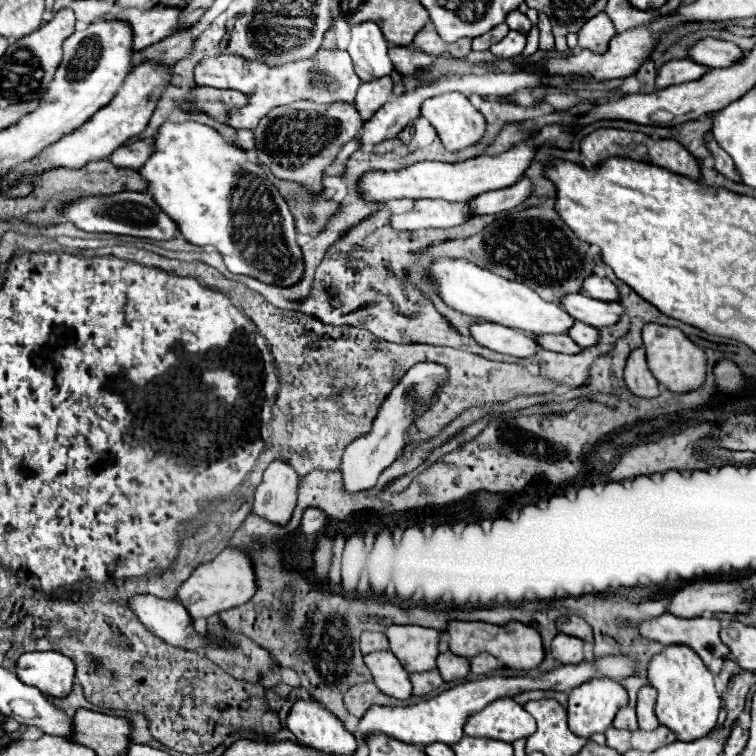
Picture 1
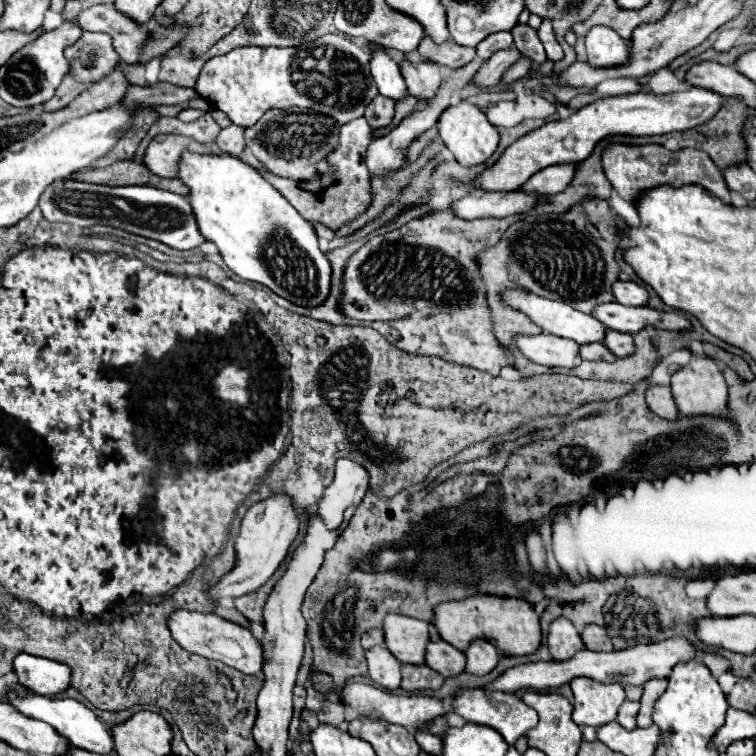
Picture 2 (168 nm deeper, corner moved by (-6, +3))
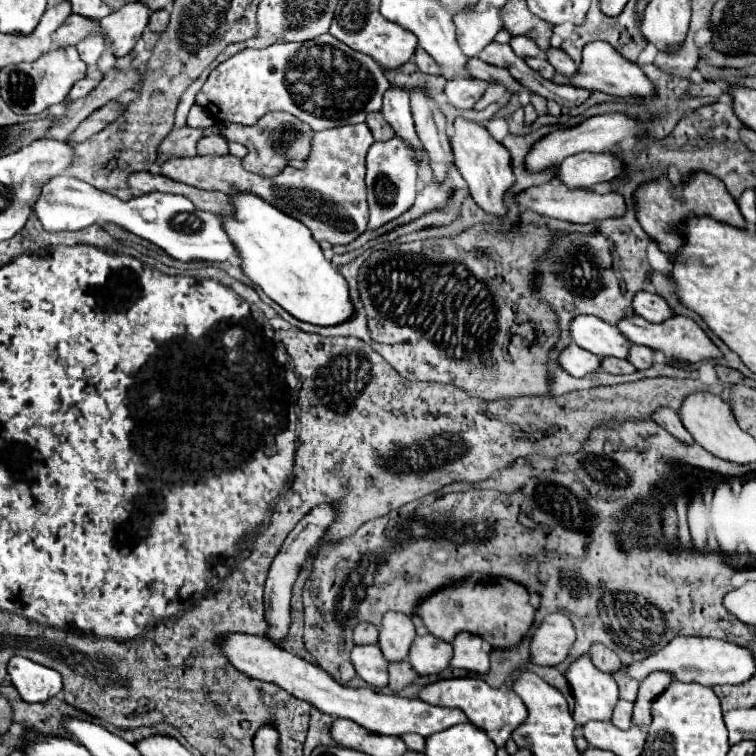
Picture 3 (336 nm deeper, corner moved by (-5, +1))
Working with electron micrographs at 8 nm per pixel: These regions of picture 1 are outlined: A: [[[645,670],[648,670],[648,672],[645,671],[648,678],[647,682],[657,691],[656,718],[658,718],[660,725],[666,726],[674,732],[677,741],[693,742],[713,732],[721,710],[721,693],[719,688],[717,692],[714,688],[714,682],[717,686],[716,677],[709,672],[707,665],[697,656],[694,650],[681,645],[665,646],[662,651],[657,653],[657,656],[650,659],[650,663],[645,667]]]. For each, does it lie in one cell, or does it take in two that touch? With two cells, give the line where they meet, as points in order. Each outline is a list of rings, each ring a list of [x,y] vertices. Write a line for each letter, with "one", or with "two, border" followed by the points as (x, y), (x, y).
A: one

